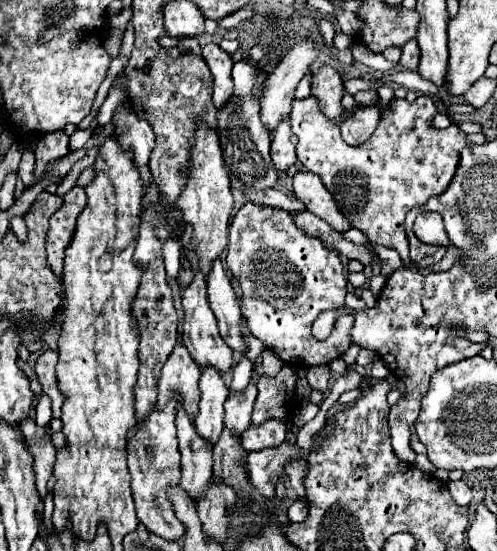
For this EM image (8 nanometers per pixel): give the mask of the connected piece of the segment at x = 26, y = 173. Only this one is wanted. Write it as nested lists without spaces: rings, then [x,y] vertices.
[[[25,151],[25,153],[23,153],[23,159],[21,159],[21,163],[19,163],[19,169],[17,169],[17,175],[21,177],[25,189],[29,189],[29,187],[33,187],[33,185],[37,183],[37,181],[33,179],[33,177],[35,177],[35,175],[33,175],[33,169],[35,169],[35,155],[33,155],[33,151]]]

